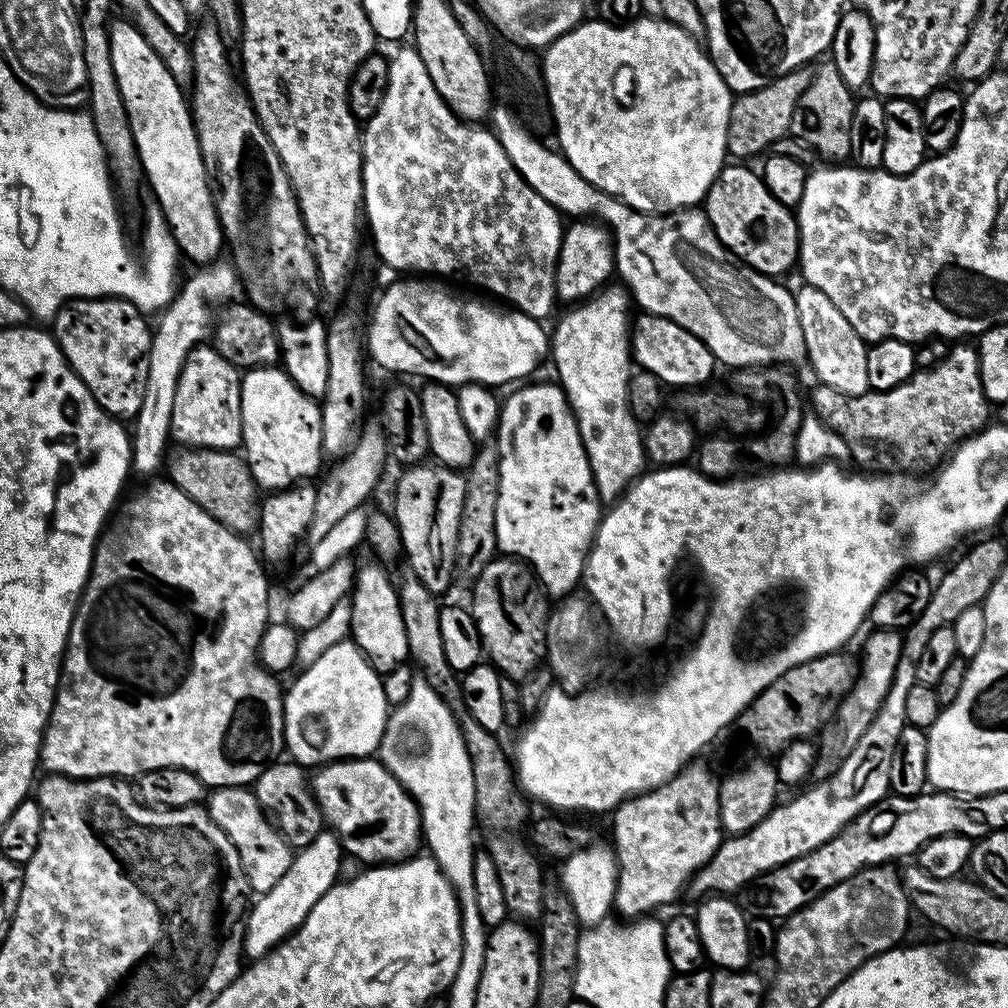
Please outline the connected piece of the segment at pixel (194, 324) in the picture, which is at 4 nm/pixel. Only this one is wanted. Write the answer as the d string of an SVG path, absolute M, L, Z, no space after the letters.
M212 262L209 263L207 266L201 267L199 270L200 272L196 272L193 274L192 277L189 278L188 281L184 284L184 289L182 287L177 291L174 295L174 297L171 300L171 303L168 304L166 308L164 308L162 315L160 317L160 325L155 325L154 328L154 335L152 337L152 347L148 349L148 374L144 377L144 397L142 398L142 406L138 410L138 414L136 417L134 417L134 424L136 424L136 433L133 431L130 436L130 447L132 449L132 458L130 461L130 468L133 473L141 472L142 475L151 477L153 474L151 472L156 472L159 470L161 471L162 465L165 463L166 455L164 456L164 447L167 446L167 444L170 444L170 433L172 431L172 411L174 410L174 398L176 397L176 387L178 386L178 382L180 381L180 372L184 369L184 363L188 361L188 355L192 352L193 348L203 345L205 343L204 340L207 338L209 339L210 336L210 329L213 327L214 324L214 312L212 316L212 308L208 303L211 302L211 300L224 300L223 302L228 302L233 299L232 296L235 294L235 292L239 293L241 291L242 285L240 283L240 278L236 274L236 269L233 267L231 263L225 262L225 264L218 264L219 262Z

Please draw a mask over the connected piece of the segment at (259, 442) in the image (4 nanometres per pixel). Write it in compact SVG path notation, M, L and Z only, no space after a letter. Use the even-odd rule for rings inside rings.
M280 366L250 368L240 381L242 449L252 478L264 490L283 490L307 481L320 468L321 405L307 396Z

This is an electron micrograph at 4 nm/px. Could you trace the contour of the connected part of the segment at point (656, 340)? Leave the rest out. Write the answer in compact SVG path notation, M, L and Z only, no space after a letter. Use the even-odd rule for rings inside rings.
M640 314L640 317L635 317L634 320L634 327L631 329L630 332L630 351L634 357L635 363L639 365L639 367L642 367L646 369L647 372L650 374L654 374L657 376L657 378L660 379L661 385L669 386L668 384L681 384L681 389L684 390L692 390L695 389L697 386L704 386L709 383L708 379L712 376L712 364L714 365L714 357L712 354L712 351L708 349L707 344L703 344L702 341L698 339L694 334L690 334L688 331L685 330L682 326L678 326L674 323L672 320L666 319L664 316L654 316L651 314Z

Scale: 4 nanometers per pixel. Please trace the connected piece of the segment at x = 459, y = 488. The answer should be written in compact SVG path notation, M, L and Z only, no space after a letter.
M421 462L415 466L409 467L408 472L400 481L396 484L396 512L394 511L394 519L397 527L400 528L401 542L403 544L403 555L407 558L410 567L411 575L417 576L422 583L427 586L429 590L434 594L440 594L440 591L448 584L448 579L451 578L452 572L452 560L454 564L454 557L456 556L456 543L458 542L458 530L460 529L460 515L464 509L464 499L466 498L466 486L468 485L467 479L455 468L445 468L443 464L439 462Z

